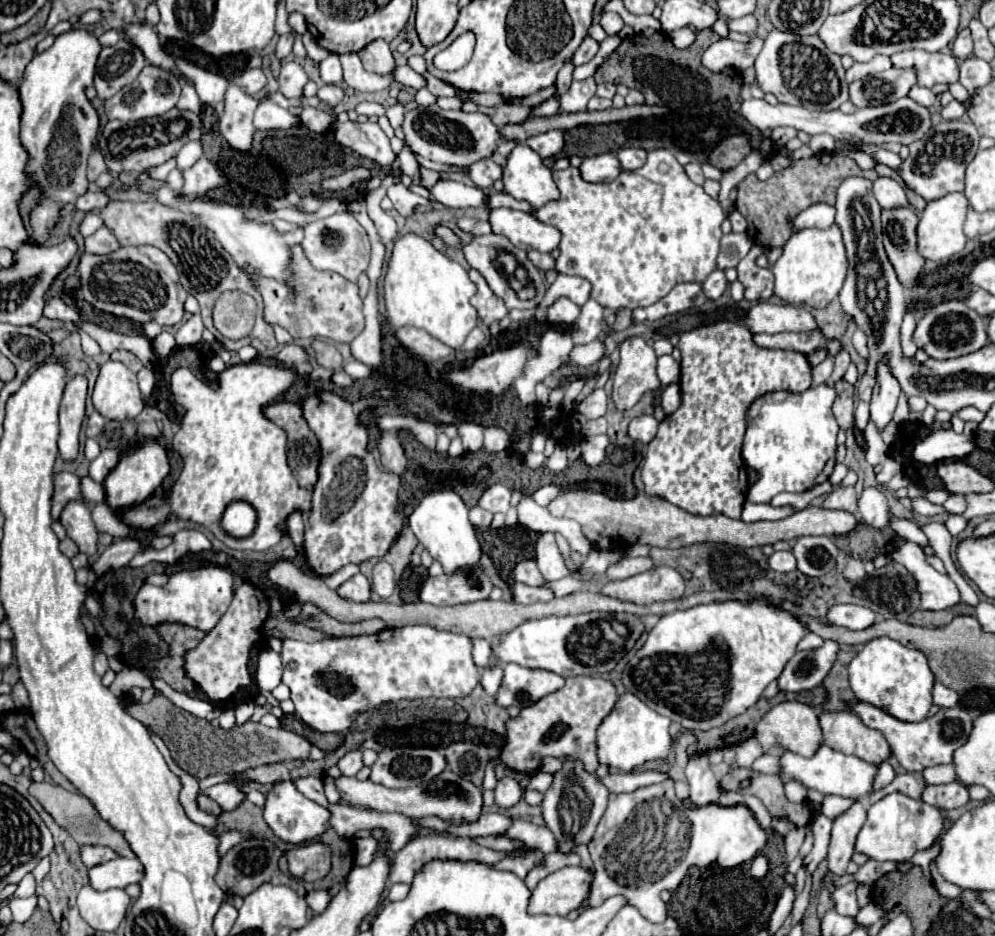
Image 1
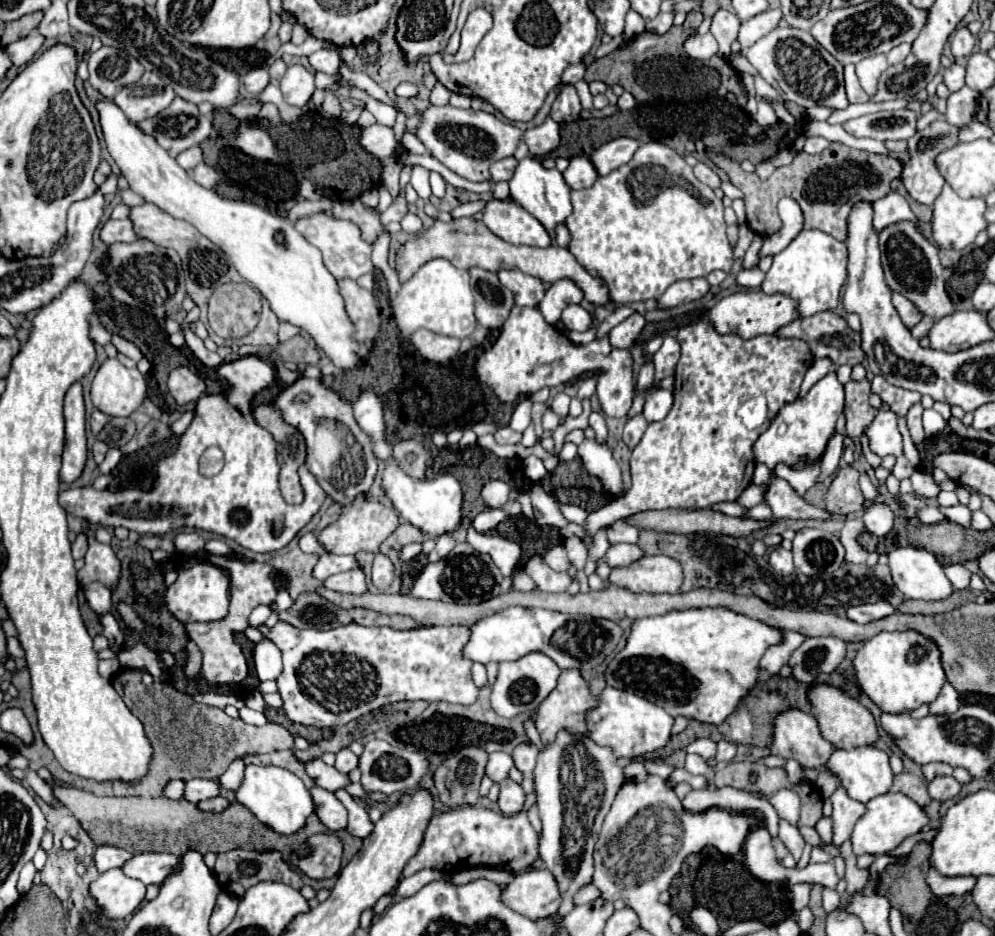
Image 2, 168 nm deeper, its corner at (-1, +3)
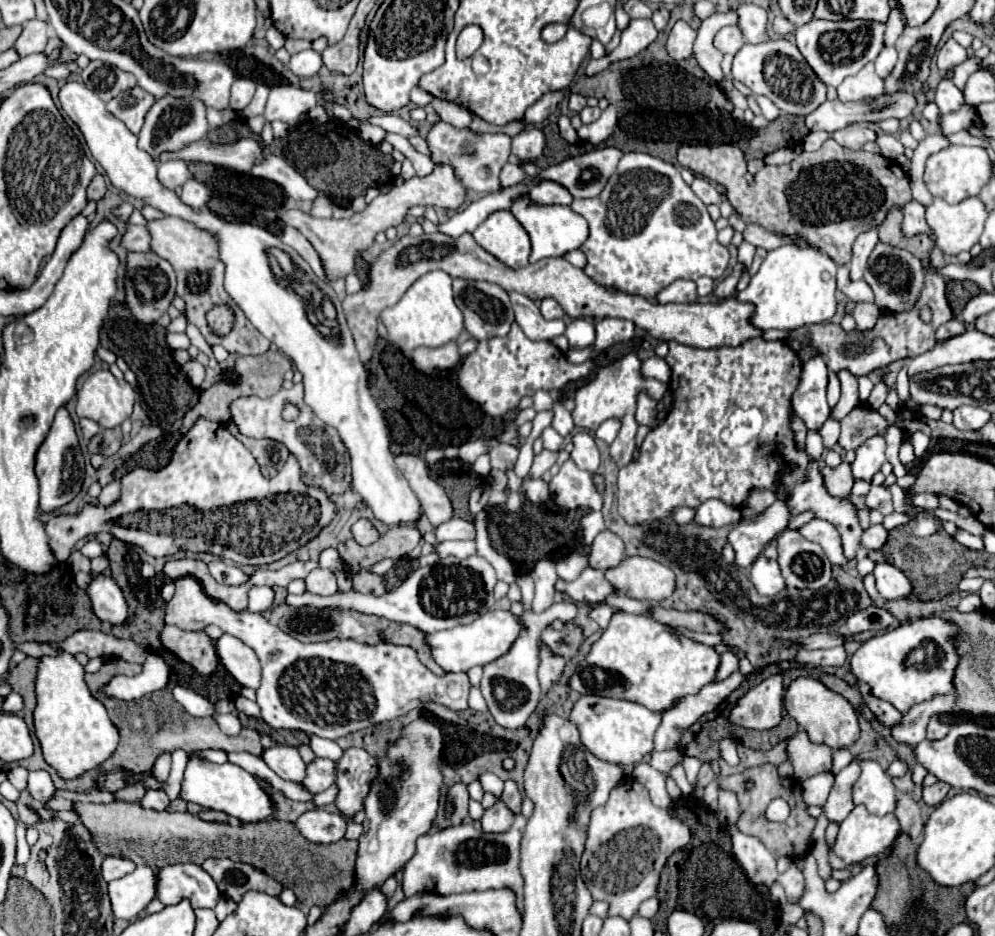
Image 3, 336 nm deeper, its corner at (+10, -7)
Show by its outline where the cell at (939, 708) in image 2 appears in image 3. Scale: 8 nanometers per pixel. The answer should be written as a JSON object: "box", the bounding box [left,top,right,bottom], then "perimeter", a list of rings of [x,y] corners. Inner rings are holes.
{"box":[927,716,949,740],"perimeter":[[[933,716],[933,718],[929,720],[929,726],[927,726],[927,740],[941,740],[941,738],[947,736],[947,732],[949,732],[949,724],[939,722],[937,716]]]}

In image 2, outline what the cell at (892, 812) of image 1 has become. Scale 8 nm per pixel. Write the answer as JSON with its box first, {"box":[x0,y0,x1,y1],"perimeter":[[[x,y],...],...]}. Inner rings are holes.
{"box":[850,792,930,856],"perimeter":[[[888,792],[888,794],[876,796],[866,804],[866,814],[854,826],[854,832],[852,832],[852,838],[850,838],[854,854],[856,856],[886,854],[890,850],[894,850],[900,842],[904,842],[908,836],[926,828],[928,822],[930,820],[928,820],[926,810],[922,806],[918,806],[916,802],[912,802],[912,798],[908,798],[906,794]]]}

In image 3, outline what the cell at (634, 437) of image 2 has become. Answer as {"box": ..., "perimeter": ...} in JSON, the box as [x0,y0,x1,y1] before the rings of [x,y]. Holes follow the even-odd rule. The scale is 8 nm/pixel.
{"box":[575,354,667,468],"perimeter":[[[627,354],[623,360],[617,360],[609,366],[601,366],[595,372],[595,378],[589,384],[585,384],[583,390],[577,392],[577,396],[575,396],[575,402],[577,402],[575,424],[585,428],[585,430],[597,430],[601,422],[605,422],[609,418],[619,418],[621,420],[621,430],[617,434],[617,440],[611,444],[611,458],[615,460],[615,464],[619,468],[623,468],[625,464],[631,462],[631,456],[633,456],[633,450],[635,450],[635,432],[639,428],[639,424],[635,420],[637,394],[647,392],[654,400],[660,400],[663,398],[665,390],[667,390],[667,384],[641,376],[641,360],[639,360],[637,354]],[[587,386],[591,386],[591,388],[587,388]]]}

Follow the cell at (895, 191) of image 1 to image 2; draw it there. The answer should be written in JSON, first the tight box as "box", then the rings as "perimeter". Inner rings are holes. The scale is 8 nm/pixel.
{"box":[874,192,918,232],"perimeter":[[[888,192],[884,198],[874,202],[874,228],[878,232],[900,220],[918,222],[904,196],[900,196],[898,192]]]}

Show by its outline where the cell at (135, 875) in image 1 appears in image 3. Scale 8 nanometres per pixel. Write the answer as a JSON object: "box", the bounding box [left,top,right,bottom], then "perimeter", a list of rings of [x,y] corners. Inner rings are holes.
{"box":[157,864,221,908],"perimeter":[[[173,864],[157,870],[157,898],[167,906],[187,898],[193,908],[215,908],[221,892],[201,866]]]}

